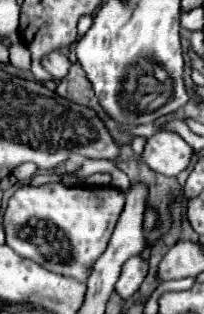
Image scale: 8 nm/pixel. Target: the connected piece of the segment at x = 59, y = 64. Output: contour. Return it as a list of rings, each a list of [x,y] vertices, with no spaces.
[[[54,50],[50,52],[50,56],[42,58],[42,66],[52,74],[54,80],[62,80],[70,68],[70,60],[62,50]]]

